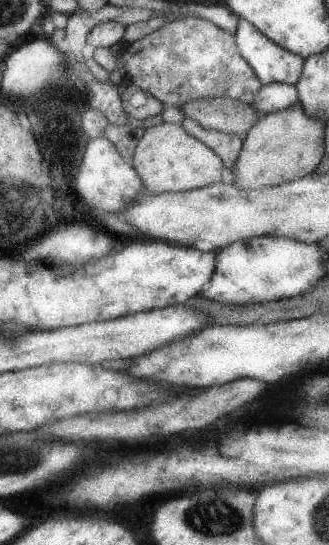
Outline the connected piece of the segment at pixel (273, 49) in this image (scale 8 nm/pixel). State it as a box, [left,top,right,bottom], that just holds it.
[234,19,304,85]

